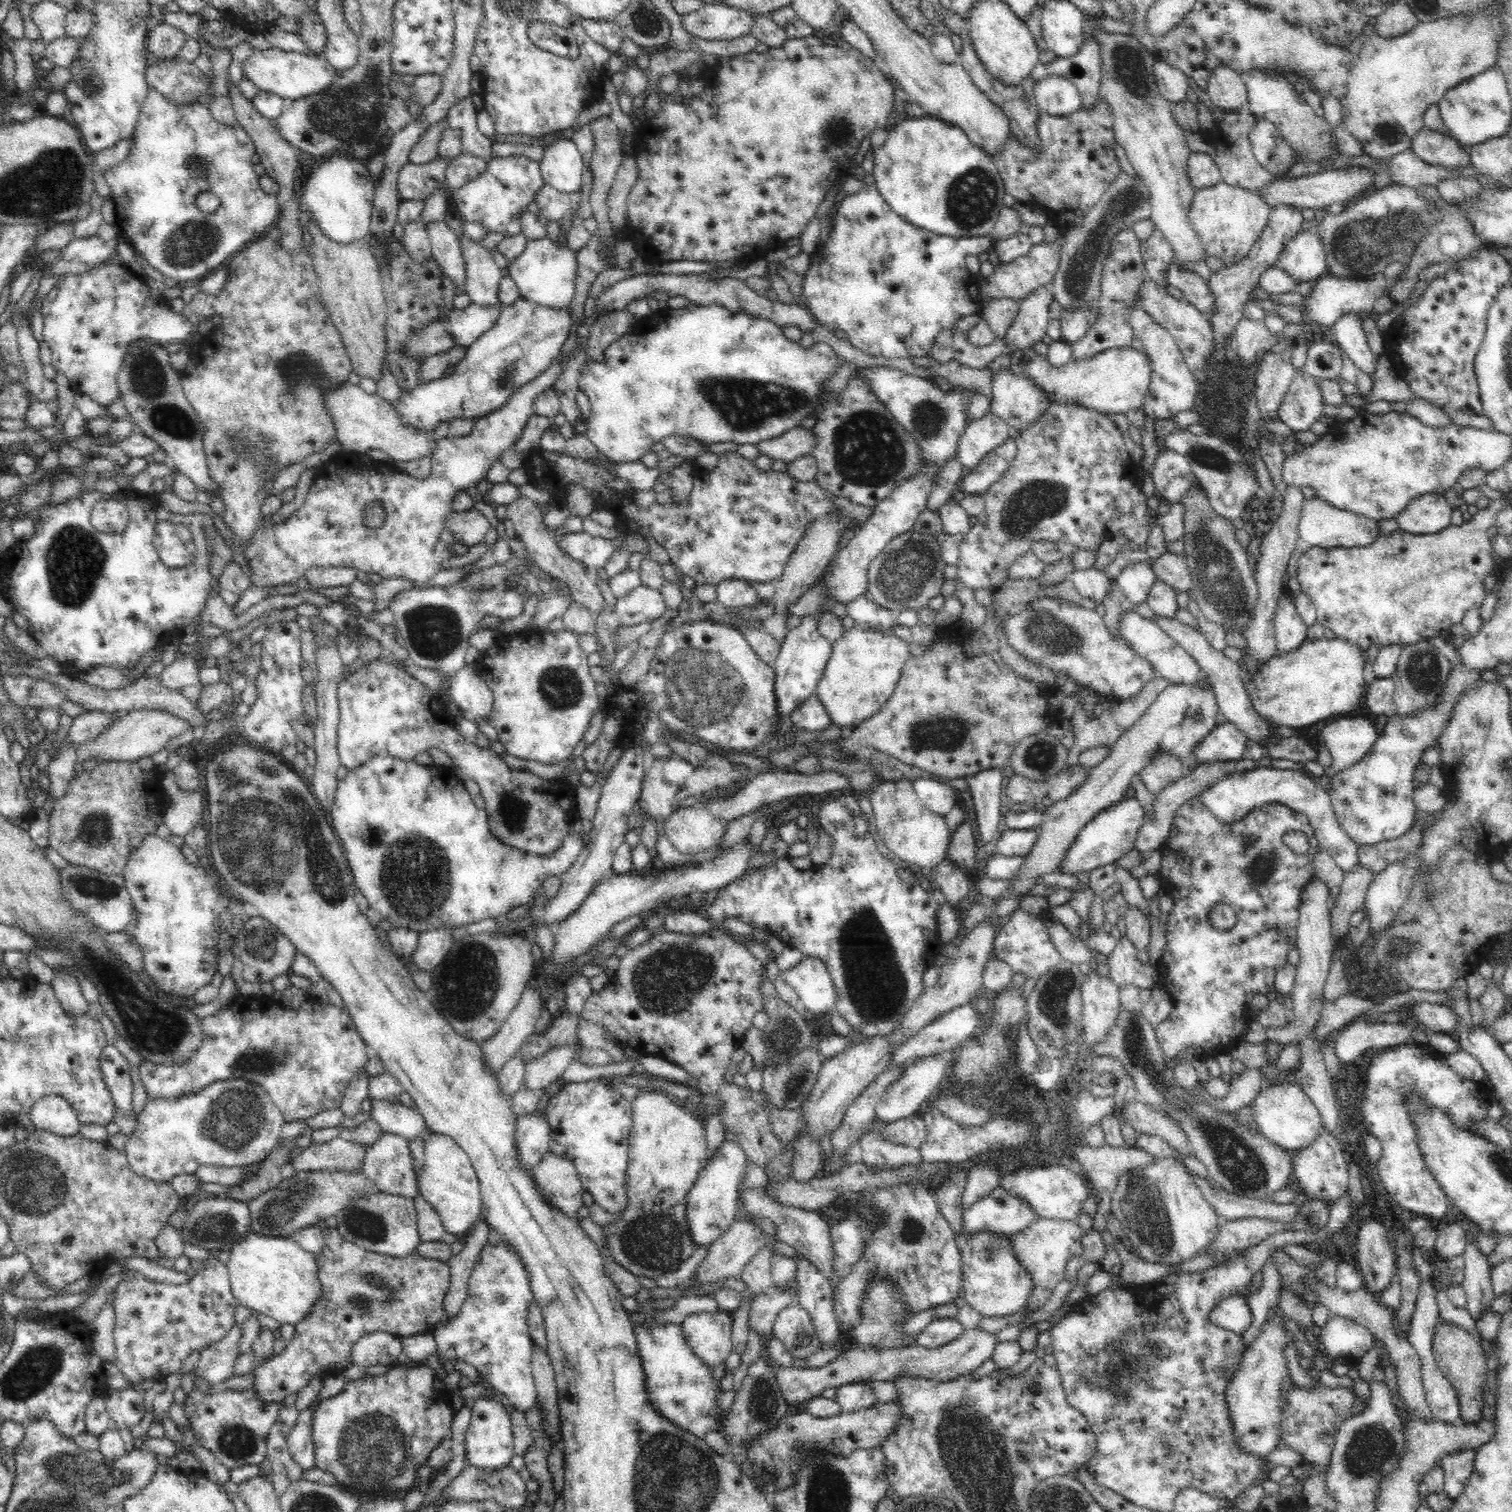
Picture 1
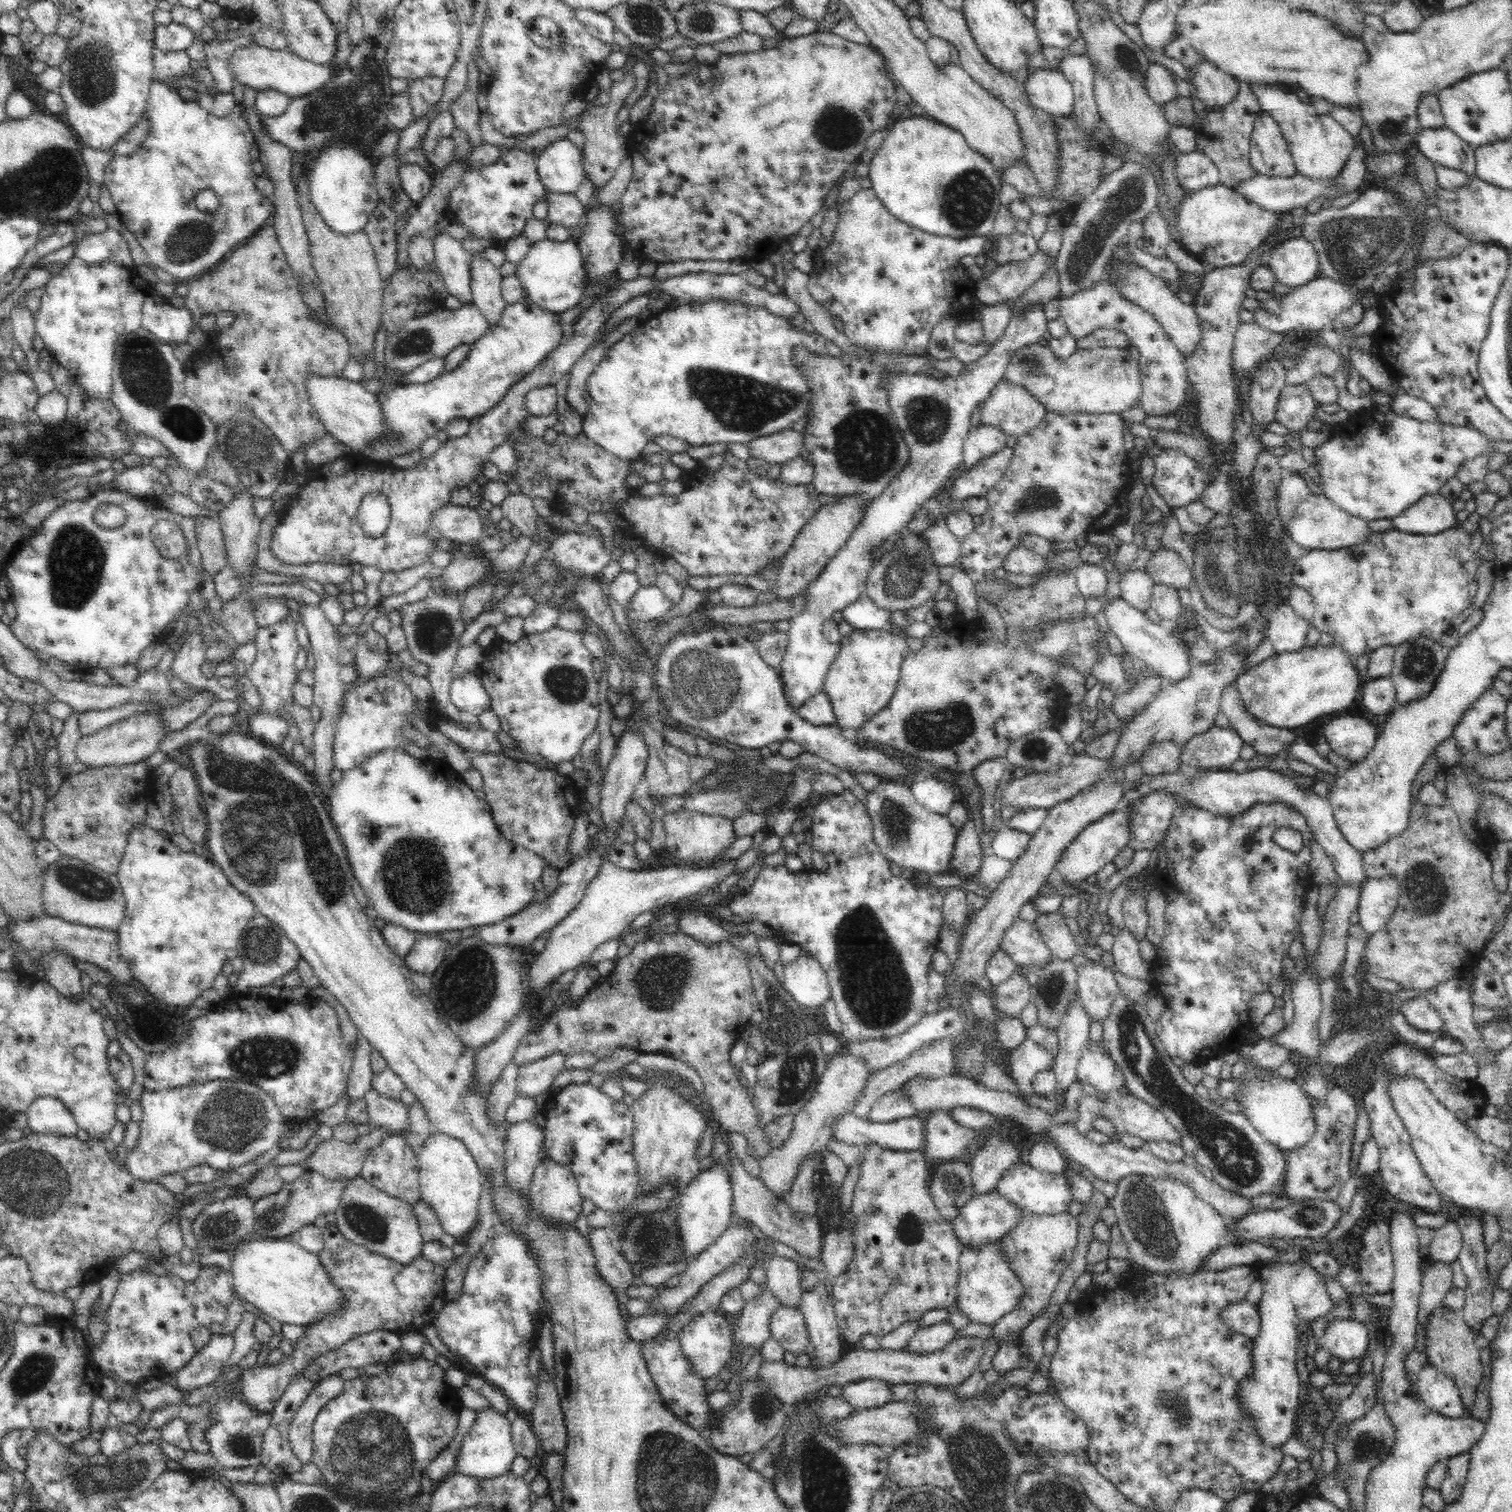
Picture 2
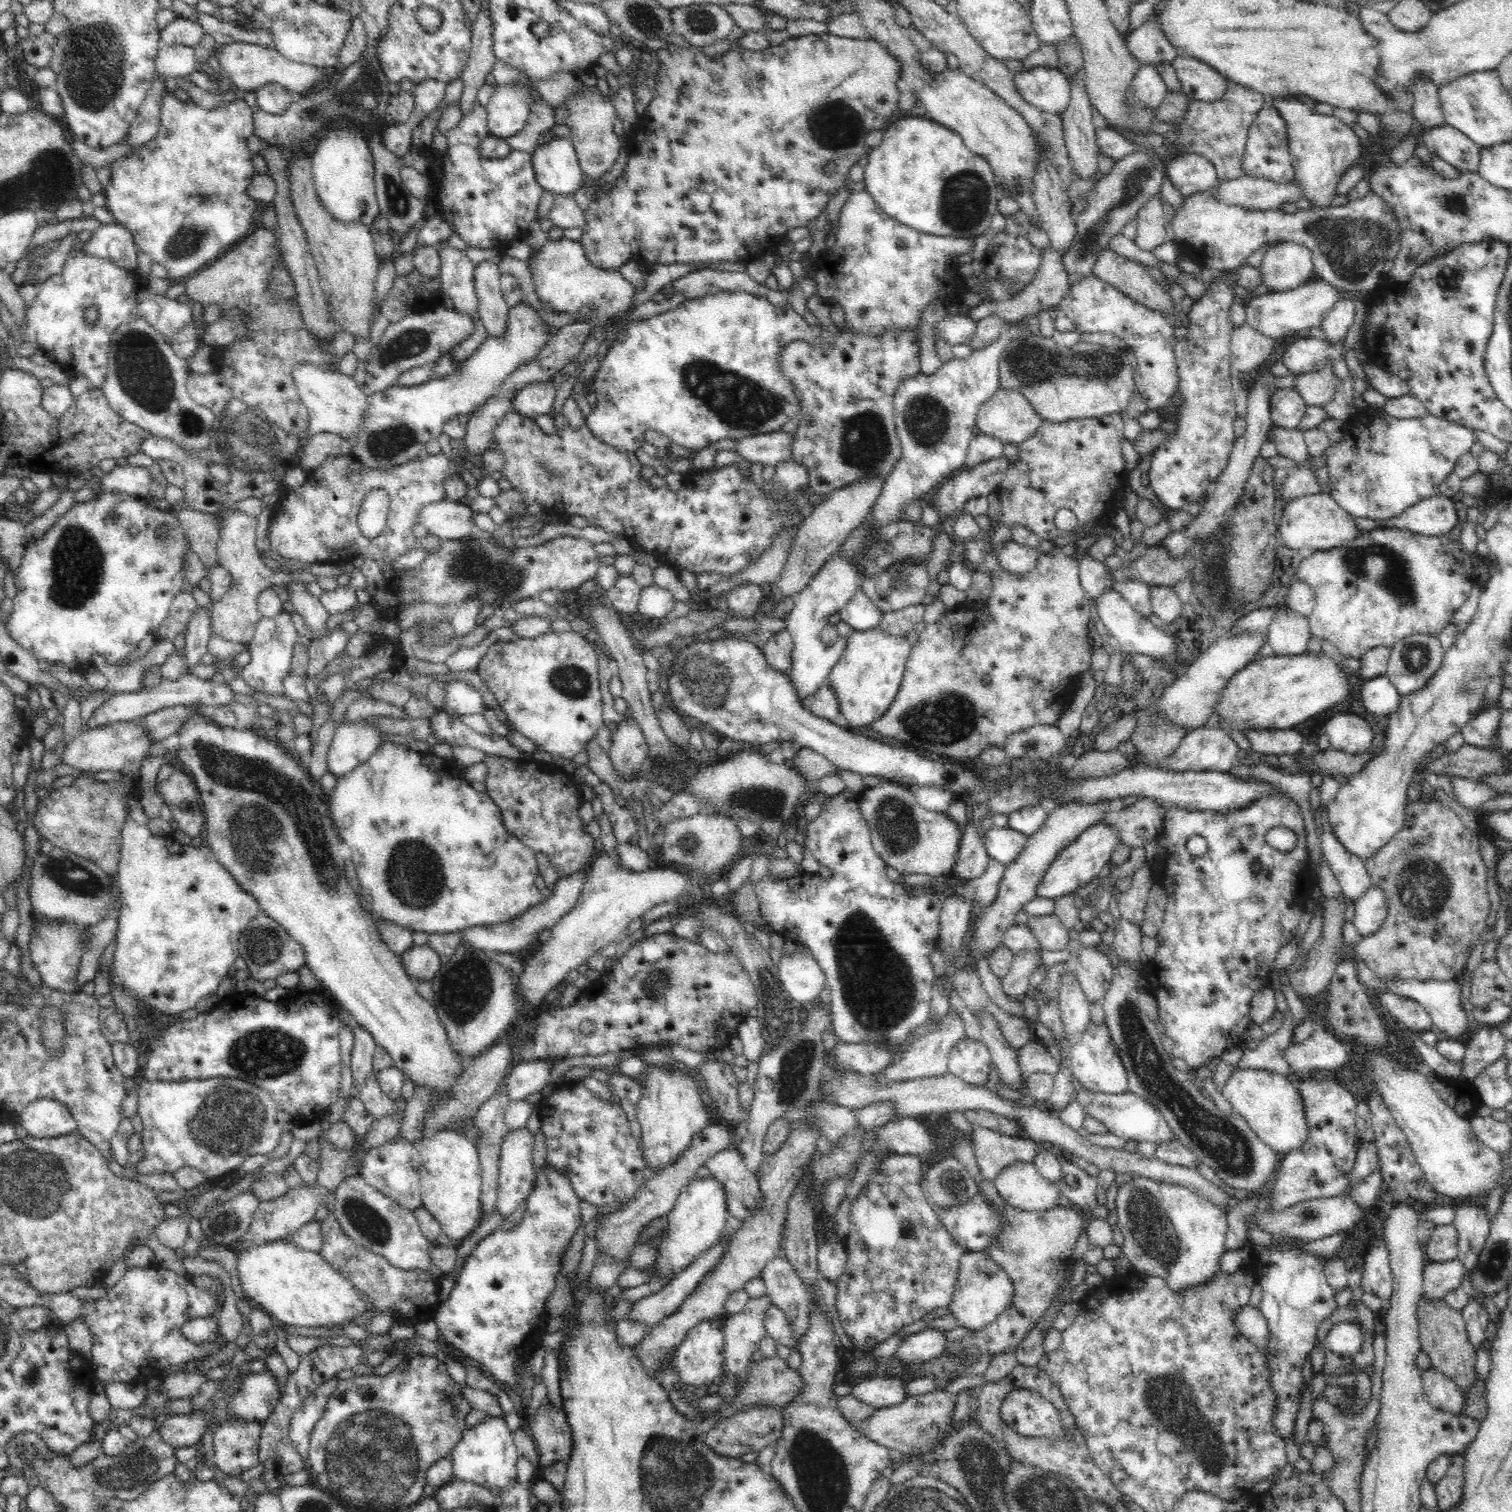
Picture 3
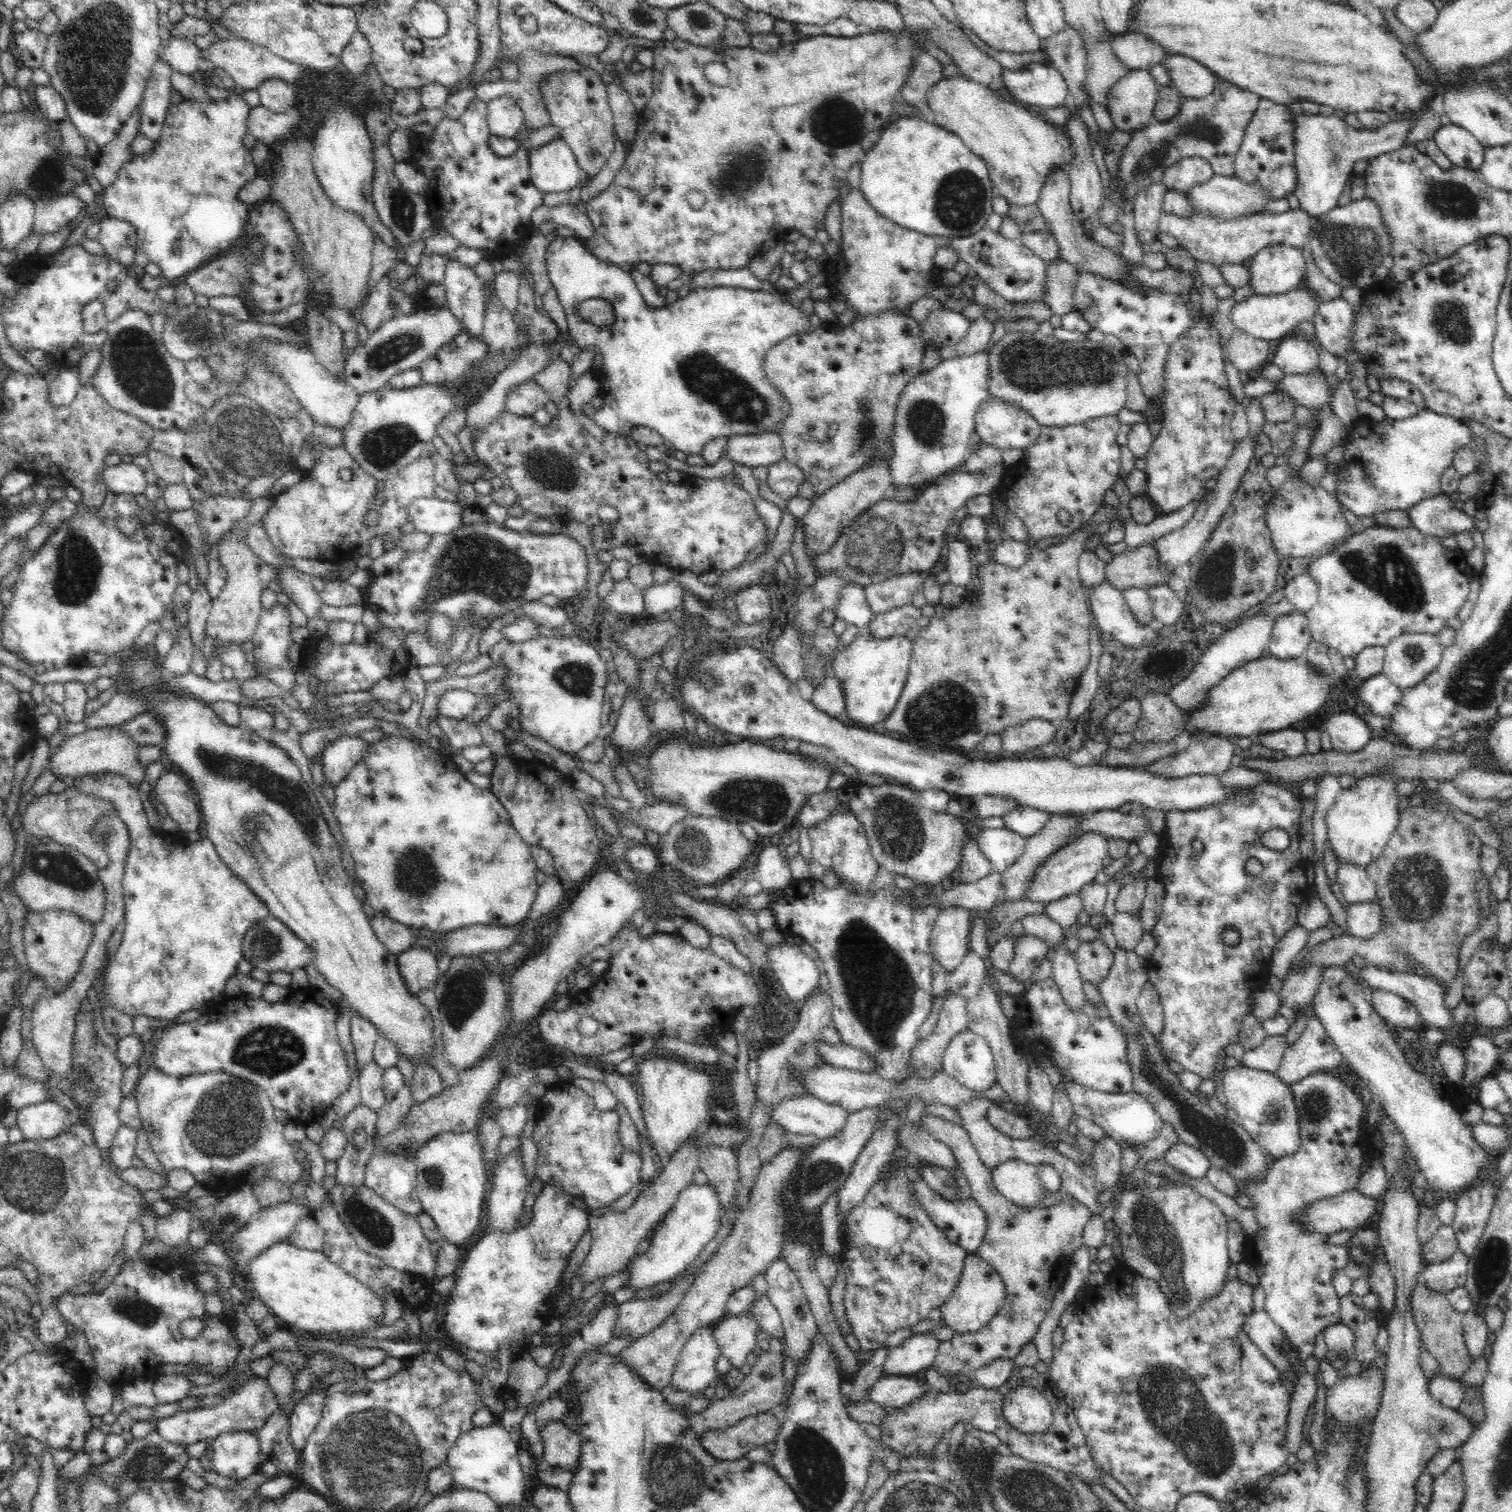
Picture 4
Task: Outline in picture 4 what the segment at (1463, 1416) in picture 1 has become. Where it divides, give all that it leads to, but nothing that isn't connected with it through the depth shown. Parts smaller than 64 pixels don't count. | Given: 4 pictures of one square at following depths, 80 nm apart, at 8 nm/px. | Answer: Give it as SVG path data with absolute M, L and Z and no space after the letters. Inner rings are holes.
M1421 1274L1411 1296L1411 1311L1417 1329L1420 1331L1423 1349L1426 1349L1436 1359L1440 1374L1462 1383L1461 1378L1473 1363L1465 1343L1462 1313L1452 1308L1445 1294L1430 1291L1424 1284Z

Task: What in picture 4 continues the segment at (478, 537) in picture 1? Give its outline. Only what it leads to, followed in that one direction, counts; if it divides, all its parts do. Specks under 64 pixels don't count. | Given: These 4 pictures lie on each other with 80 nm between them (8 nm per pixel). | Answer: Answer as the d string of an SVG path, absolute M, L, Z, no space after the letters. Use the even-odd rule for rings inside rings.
M416 498L410 506L410 523L412 523L419 532L428 535L436 534L452 534L456 530L460 530L463 523L464 508L458 502L448 500L440 500L436 498Z

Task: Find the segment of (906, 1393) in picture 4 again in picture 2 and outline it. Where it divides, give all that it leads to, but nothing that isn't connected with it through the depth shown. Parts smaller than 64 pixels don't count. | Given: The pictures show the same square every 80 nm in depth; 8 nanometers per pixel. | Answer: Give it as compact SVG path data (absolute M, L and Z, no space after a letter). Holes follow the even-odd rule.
M866 1379L842 1386L843 1398L855 1410L880 1407L890 1401L890 1383L878 1379Z

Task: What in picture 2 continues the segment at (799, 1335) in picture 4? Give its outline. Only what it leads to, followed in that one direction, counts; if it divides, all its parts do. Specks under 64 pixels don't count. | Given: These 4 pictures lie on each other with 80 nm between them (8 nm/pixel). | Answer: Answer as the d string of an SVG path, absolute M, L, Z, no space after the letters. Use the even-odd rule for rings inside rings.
M774 1255L768 1260L767 1286L782 1305L798 1306L800 1302L800 1266L784 1257Z

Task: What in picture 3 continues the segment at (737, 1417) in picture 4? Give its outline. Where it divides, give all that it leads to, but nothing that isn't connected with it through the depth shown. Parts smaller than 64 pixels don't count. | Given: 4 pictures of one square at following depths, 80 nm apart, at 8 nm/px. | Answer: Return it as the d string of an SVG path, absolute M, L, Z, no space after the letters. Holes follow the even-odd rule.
M778 1355L774 1358L763 1358L754 1368L750 1370L746 1386L738 1394L738 1398L732 1404L722 1403L720 1415L723 1419L733 1416L736 1412L755 1406L755 1404L772 1404L774 1407L784 1408L788 1403L793 1402L796 1395L800 1392L801 1386L804 1386L803 1374L798 1370L791 1369L787 1361L780 1359Z

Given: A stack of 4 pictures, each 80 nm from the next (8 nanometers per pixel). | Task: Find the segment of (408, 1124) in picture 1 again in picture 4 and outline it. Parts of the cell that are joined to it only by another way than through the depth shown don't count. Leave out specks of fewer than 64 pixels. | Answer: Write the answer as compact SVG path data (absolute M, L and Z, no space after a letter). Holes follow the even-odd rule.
M372 1061L359 1076L361 1104L372 1109L372 1111L376 1111L377 1114L388 1101L383 1093L383 1068Z

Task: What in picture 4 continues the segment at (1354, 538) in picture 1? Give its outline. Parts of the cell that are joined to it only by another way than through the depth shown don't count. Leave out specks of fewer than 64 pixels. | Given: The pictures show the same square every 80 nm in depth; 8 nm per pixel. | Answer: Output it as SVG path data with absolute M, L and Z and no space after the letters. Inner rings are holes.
M1288 478L1282 490L1278 494L1274 492L1272 504L1268 504L1266 508L1266 523L1280 559L1284 556L1297 559L1326 553L1352 535L1337 498L1328 494L1321 486L1303 486L1297 478Z

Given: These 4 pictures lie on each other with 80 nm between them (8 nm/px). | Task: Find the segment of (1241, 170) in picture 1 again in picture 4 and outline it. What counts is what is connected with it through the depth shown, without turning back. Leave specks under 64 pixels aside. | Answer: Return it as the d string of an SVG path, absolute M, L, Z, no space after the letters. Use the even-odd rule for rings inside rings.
M1219 79L1214 91L1208 98L1184 98L1180 106L1180 114L1167 121L1154 121L1146 125L1143 129L1131 134L1125 151L1120 156L1118 170L1114 176L1110 176L1109 192L1103 191L1100 208L1096 214L1082 218L1081 225L1084 235L1091 242L1094 242L1093 232L1098 227L1110 228L1112 225L1120 226L1118 218L1124 213L1133 210L1133 202L1137 199L1136 195L1142 190L1147 189L1152 183L1162 183L1163 174L1167 166L1176 164L1180 158L1200 157L1207 160L1212 166L1216 175L1232 177L1234 176L1235 156L1242 144L1246 127L1254 117L1262 98L1258 94L1253 94L1249 90L1238 88L1235 84L1224 79Z

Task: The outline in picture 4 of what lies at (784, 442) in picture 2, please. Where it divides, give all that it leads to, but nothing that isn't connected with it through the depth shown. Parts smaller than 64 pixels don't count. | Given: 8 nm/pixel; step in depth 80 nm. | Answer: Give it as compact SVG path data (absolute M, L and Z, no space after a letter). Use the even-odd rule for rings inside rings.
M764 431L756 434L732 435L726 446L728 457L750 468L770 467L784 460L784 441L778 432Z

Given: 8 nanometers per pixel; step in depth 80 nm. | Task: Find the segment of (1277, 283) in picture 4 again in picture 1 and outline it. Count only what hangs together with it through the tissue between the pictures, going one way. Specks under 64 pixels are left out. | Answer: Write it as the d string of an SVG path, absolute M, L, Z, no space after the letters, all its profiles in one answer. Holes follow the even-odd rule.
M1317 226L1311 229L1304 229L1294 236L1286 244L1284 252L1279 254L1276 266L1283 268L1298 282L1310 282L1310 280L1327 274L1326 247L1324 247L1324 241L1322 241L1322 237L1319 235Z

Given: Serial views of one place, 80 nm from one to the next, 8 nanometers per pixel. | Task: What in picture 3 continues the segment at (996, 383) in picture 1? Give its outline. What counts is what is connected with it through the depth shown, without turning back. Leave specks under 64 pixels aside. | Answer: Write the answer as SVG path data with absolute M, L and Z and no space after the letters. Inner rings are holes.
M998 386L998 390L979 406L975 424L981 432L1000 439L1002 443L1022 443L1036 434L1043 420L1021 392Z

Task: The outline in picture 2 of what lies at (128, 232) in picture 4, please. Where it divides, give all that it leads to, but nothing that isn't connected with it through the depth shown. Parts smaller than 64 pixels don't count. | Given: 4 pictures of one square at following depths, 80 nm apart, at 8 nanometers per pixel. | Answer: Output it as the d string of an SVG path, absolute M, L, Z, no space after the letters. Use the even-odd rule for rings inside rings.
M114 229L101 233L90 232L74 244L74 257L82 258L84 263L95 265L109 260L133 269L134 261L131 259L130 248Z

